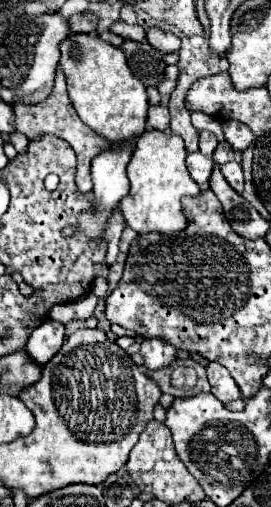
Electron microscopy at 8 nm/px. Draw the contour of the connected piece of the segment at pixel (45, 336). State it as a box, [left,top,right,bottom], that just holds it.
[26,320,64,364]

